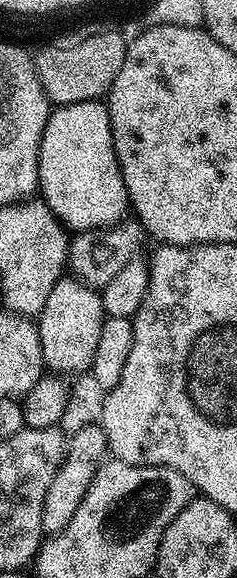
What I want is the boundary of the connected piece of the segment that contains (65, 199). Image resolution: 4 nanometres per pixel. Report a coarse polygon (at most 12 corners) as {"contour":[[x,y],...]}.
{"contour":[[108,109],[49,115],[39,195],[65,229],[129,207]]}

